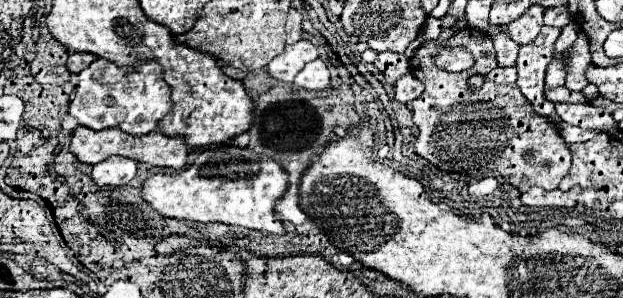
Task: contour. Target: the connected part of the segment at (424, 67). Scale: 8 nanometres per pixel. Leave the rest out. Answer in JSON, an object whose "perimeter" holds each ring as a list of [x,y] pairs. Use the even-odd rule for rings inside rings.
{"perimeter":[[[462,28],[446,44],[470,50],[476,64],[466,72],[450,74],[436,68],[432,62],[435,53],[443,46],[436,46],[435,42],[429,41],[416,50],[414,58],[410,60],[410,68],[412,74],[426,86],[422,96],[410,104],[414,124],[420,130],[414,142],[416,154],[444,172],[464,172],[476,180],[498,172],[520,192],[526,192],[532,186],[542,186],[546,190],[558,188],[560,180],[570,170],[572,156],[556,124],[544,120],[544,116],[538,116],[516,84],[502,86],[486,80],[476,92],[468,88],[468,78],[472,74],[488,74],[496,66],[496,54],[490,36],[476,28]],[[496,136],[504,136],[508,144],[500,148],[500,140],[496,140]],[[524,152],[530,152],[532,158],[524,160]],[[544,162],[550,162],[550,166],[542,166]]]}

